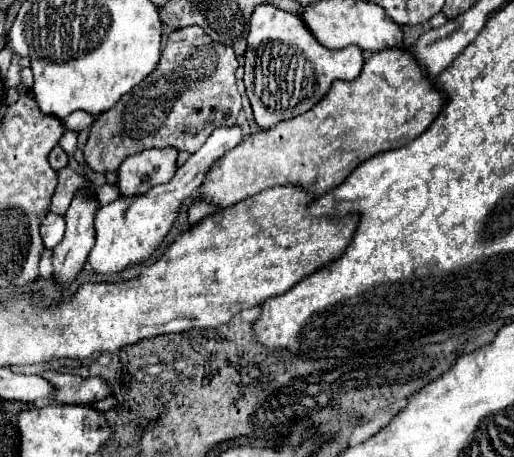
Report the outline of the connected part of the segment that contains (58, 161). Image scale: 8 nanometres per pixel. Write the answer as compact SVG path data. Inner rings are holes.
M56 146L56 148L50 152L50 166L58 172L58 170L62 170L66 164L68 164L66 152L64 152L60 146Z

